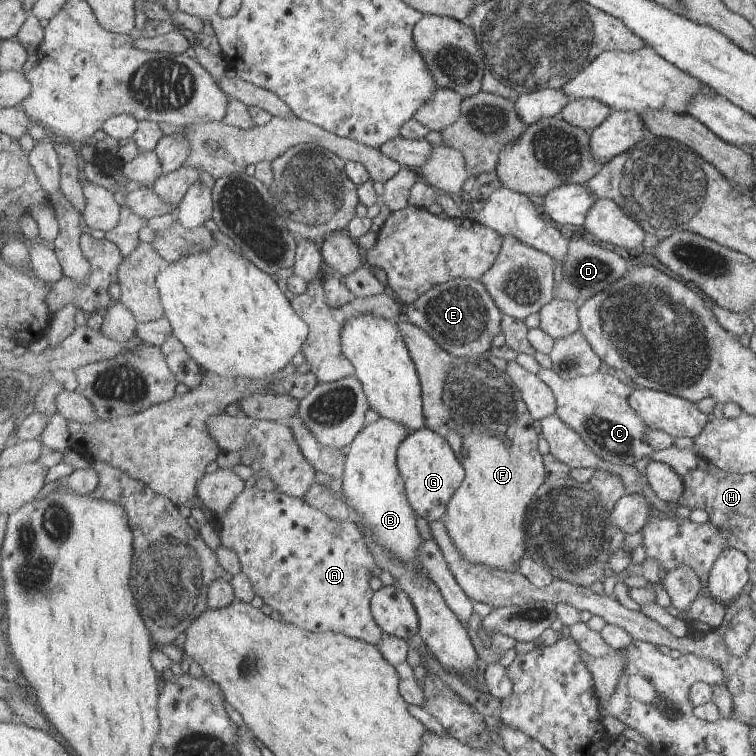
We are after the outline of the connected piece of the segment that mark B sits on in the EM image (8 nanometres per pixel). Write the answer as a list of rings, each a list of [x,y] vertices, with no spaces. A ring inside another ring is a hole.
[[[379,417],[355,437],[347,455],[345,472],[341,478],[343,494],[350,511],[362,516],[362,521],[374,539],[394,558],[413,565],[422,575],[433,581],[418,557],[423,538],[417,530],[416,512],[406,491],[406,479],[398,465],[398,450],[411,432],[410,426],[389,417]]]

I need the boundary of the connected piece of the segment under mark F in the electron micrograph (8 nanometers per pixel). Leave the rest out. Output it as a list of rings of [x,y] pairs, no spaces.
[[[406,319],[396,320],[403,336],[405,337],[408,349],[415,361],[415,368],[421,380],[421,396],[423,396],[423,419],[425,427],[434,430],[444,436],[454,448],[454,451],[459,456],[459,460],[465,464],[466,477],[462,485],[458,488],[457,494],[450,500],[447,516],[445,517],[446,527],[450,532],[452,541],[458,546],[463,556],[468,558],[467,561],[474,563],[483,563],[491,568],[503,569],[504,571],[519,572],[520,562],[526,556],[526,530],[525,522],[529,502],[535,498],[537,490],[546,481],[545,479],[545,464],[543,464],[543,456],[539,453],[539,438],[544,438],[543,427],[540,421],[536,421],[534,415],[531,414],[527,403],[523,400],[519,386],[512,381],[507,370],[501,371],[495,368],[495,362],[488,362],[487,358],[495,356],[493,350],[488,351],[485,356],[481,357],[456,357],[449,351],[446,351],[426,330],[414,323],[408,322]]]

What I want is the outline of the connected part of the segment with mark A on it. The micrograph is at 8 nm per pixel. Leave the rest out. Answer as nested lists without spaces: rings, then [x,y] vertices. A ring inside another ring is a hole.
[[[256,487],[245,489],[237,499],[234,500],[234,504],[226,510],[221,516],[218,516],[221,521],[221,528],[218,536],[221,540],[221,544],[230,550],[234,550],[237,554],[242,567],[242,572],[247,573],[250,579],[253,581],[256,594],[263,598],[267,606],[271,607],[271,610],[279,611],[284,621],[293,623],[294,626],[305,627],[306,629],[317,631],[318,633],[343,633],[347,636],[370,642],[375,646],[382,641],[385,637],[384,630],[379,626],[379,623],[375,620],[372,613],[372,601],[374,600],[375,591],[371,590],[369,586],[369,580],[371,580],[371,570],[378,566],[374,554],[371,552],[370,546],[366,543],[366,538],[360,529],[360,526],[354,519],[350,518],[343,522],[335,518],[331,518],[327,513],[319,510],[317,507],[311,506],[306,499],[300,499],[299,497],[293,497],[287,495],[281,491],[263,491],[258,490]]]

